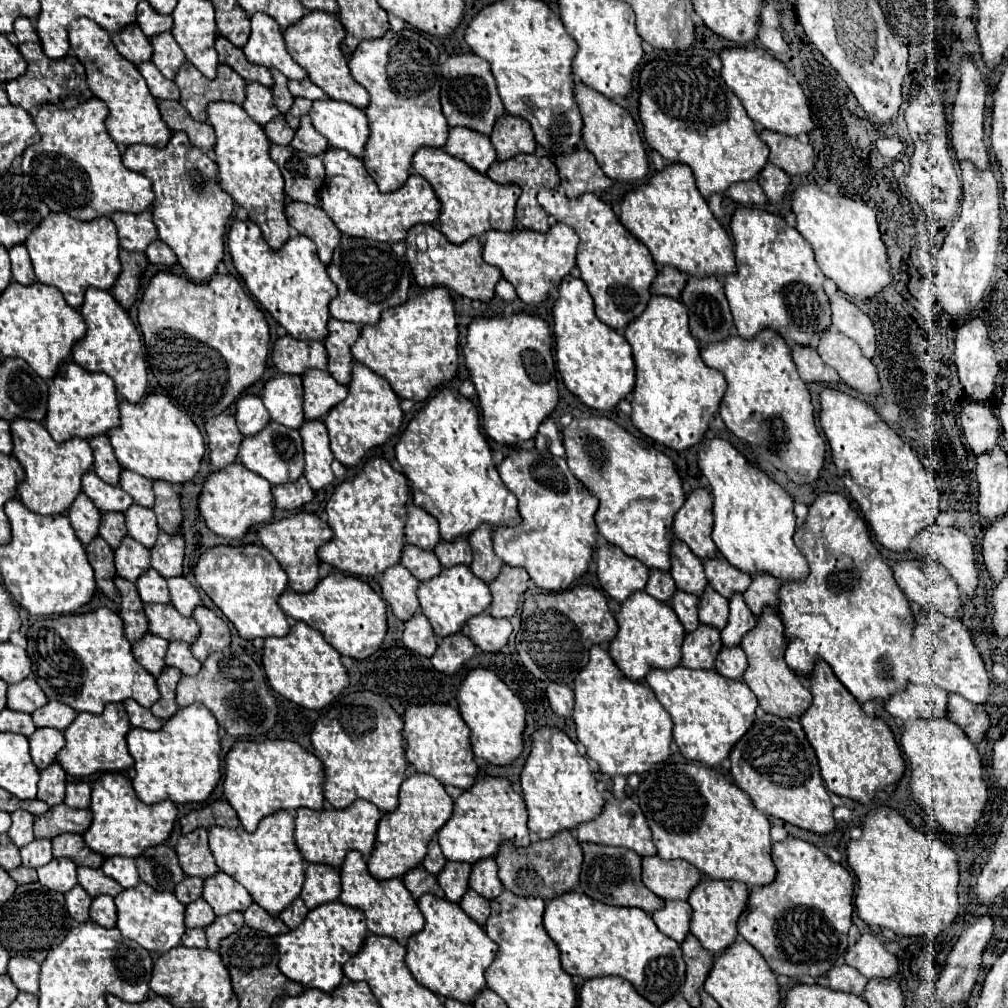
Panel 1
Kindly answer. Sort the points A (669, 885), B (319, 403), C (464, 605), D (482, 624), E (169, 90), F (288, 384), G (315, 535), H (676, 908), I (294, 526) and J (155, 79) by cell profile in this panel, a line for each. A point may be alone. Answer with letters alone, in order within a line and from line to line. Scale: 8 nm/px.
A
B
C
D
E J
F
G I
H

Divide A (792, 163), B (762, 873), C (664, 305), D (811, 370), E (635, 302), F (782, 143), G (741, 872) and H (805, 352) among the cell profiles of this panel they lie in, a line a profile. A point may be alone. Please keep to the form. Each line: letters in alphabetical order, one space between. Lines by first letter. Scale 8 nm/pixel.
A F
B G
C
D H
E

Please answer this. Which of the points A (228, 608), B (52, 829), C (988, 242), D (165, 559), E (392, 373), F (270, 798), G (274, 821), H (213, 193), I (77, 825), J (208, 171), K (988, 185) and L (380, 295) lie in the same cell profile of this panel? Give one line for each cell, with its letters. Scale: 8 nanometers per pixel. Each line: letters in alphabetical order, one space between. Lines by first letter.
A
B I
C K
D
E
F
G
H J
L

